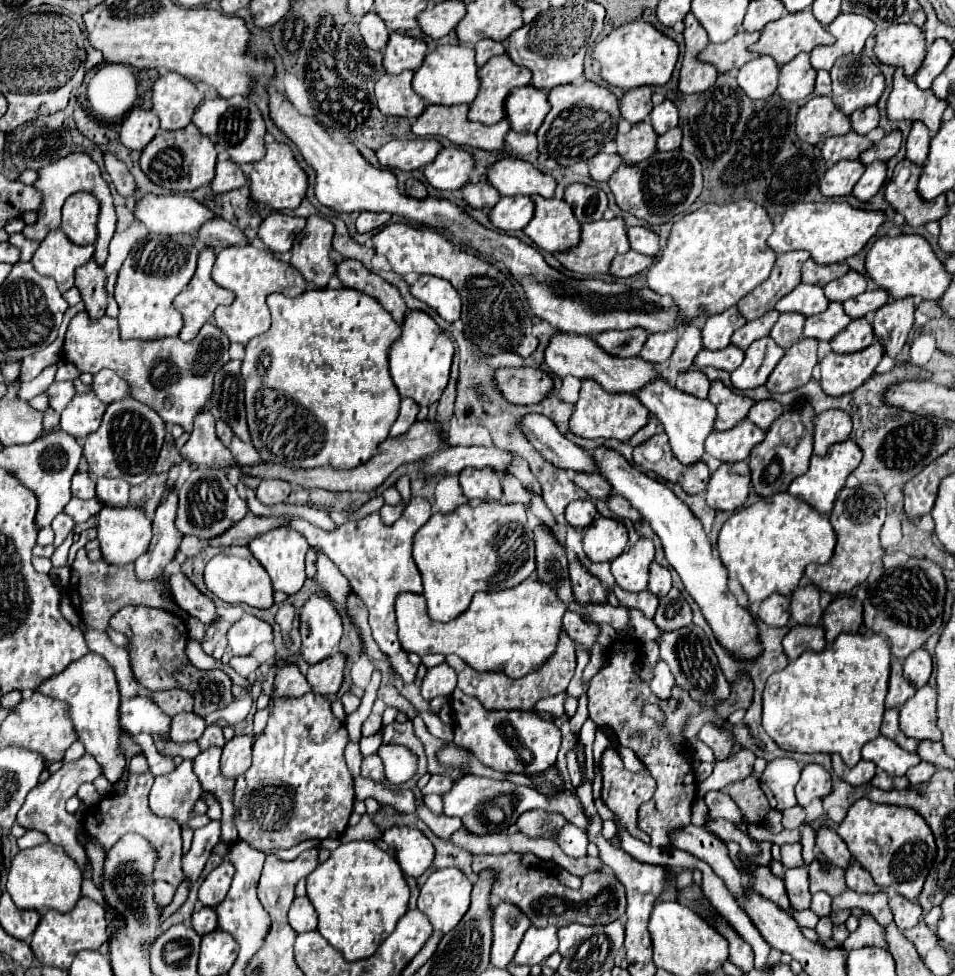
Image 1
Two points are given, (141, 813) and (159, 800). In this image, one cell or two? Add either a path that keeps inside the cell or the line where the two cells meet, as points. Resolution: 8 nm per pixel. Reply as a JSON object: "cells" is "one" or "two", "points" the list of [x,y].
{"cells":"two","points":[[156,777],[148,797],[149,806],[156,815],[169,817],[177,821],[182,829]]}

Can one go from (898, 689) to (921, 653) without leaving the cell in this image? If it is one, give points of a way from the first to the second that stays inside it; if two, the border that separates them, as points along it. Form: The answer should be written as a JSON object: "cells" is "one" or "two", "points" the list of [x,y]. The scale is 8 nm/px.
{"cells":"two","points":[[902,664],[903,676],[905,677],[905,680],[907,680],[909,684],[912,684],[916,689]]}

